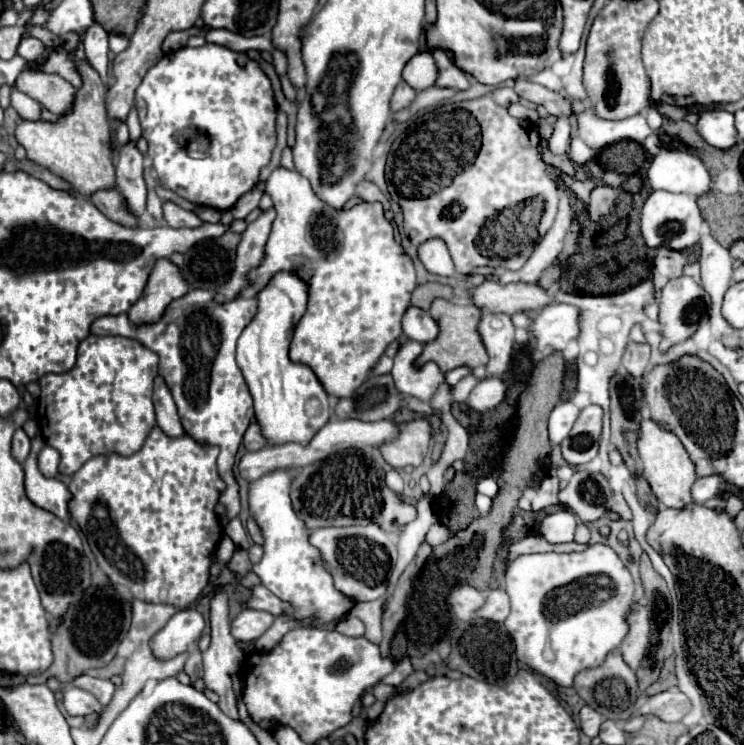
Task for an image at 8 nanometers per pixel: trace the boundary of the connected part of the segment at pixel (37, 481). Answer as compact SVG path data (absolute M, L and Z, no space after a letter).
M34 440L32 442L32 452L24 462L24 472L26 472L26 496L40 508L56 514L62 520L70 518L68 504L72 500L72 492L68 490L66 484L60 484L58 478L46 478L40 474L36 468L36 454L44 442Z

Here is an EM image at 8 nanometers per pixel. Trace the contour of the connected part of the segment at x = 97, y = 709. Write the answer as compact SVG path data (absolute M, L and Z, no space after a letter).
M68 686L68 690L64 692L64 708L68 710L70 716L88 716L88 714L100 716L102 712L102 704L96 700L96 696L76 686Z

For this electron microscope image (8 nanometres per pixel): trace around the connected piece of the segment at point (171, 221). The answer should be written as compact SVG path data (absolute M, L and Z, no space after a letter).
M164 202L164 220L172 228L198 228L202 224L194 212L188 212L174 202Z

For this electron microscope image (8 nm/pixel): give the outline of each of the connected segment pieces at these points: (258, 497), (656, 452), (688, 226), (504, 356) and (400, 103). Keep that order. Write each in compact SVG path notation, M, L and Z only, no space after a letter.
M274 470L264 474L262 478L250 482L248 490L248 506L250 516L260 526L264 538L264 556L258 564L252 566L252 572L260 578L260 582L282 602L288 602L294 612L290 618L314 618L310 626L328 626L330 630L352 610L354 600L336 590L332 574L324 568L320 550L308 542L310 530L306 528L304 520L292 508L290 498L292 488L292 470Z
M642 420L638 430L638 454L644 464L644 478L650 484L654 496L668 508L684 508L692 502L690 488L696 480L696 472L692 466L692 460L688 458L688 452L684 450L682 442L676 438L676 434L656 426L652 420Z
M652 190L648 200L642 208L642 220L640 220L640 232L644 236L646 246L670 246L672 250L684 250L694 246L700 240L700 228L704 224L704 218L700 214L698 199L702 196L692 194L672 194L666 190Z
M482 314L478 334L490 356L486 364L486 376L500 376L510 364L514 346L514 324L508 314Z
M400 82L400 84L396 86L394 96L392 96L392 102L390 102L392 112L398 112L398 110L408 108L408 106L412 104L414 96L416 96L416 90L414 90L414 88L410 88L406 82Z

